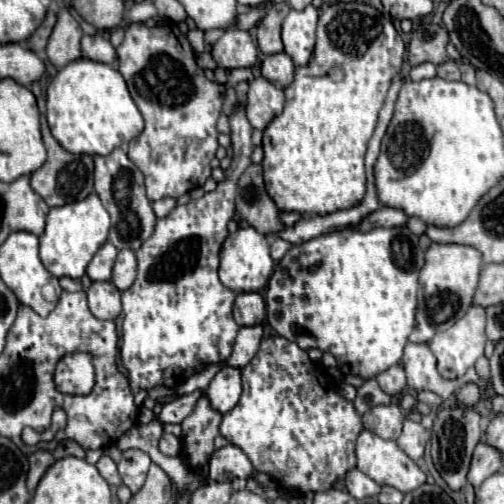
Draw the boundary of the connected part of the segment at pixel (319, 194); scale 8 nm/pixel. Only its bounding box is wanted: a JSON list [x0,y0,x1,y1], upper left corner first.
[263,3,405,215]

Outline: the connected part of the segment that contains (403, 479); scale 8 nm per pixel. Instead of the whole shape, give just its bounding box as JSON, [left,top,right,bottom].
[357,431,425,493]

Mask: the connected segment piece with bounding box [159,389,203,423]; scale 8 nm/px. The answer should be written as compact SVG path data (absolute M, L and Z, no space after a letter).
M201 389L189 393L189 395L181 395L181 397L175 397L171 399L169 403L163 405L161 413L159 413L159 421L161 423L181 423L185 417L189 417L201 397Z

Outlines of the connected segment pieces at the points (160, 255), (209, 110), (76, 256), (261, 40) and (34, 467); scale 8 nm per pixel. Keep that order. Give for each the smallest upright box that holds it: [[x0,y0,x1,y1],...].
[[121,105,251,391],[117,23,227,201],[39,193,109,279],[257,3,289,55],[27,451,55,493]]

